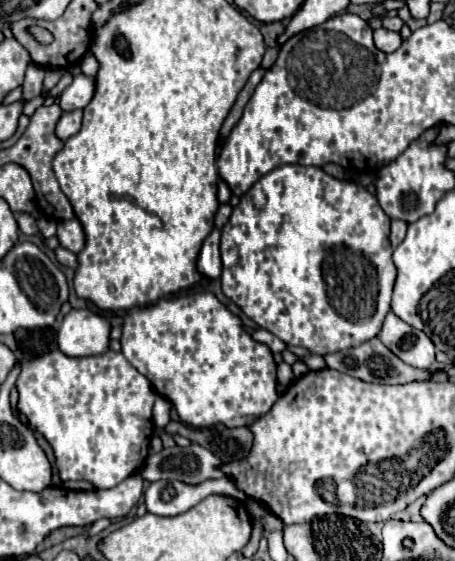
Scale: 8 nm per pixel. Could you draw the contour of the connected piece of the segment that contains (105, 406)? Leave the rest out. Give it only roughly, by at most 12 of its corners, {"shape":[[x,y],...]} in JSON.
{"shape":[[122,353],[22,363],[62,481],[144,465],[156,393]]}

